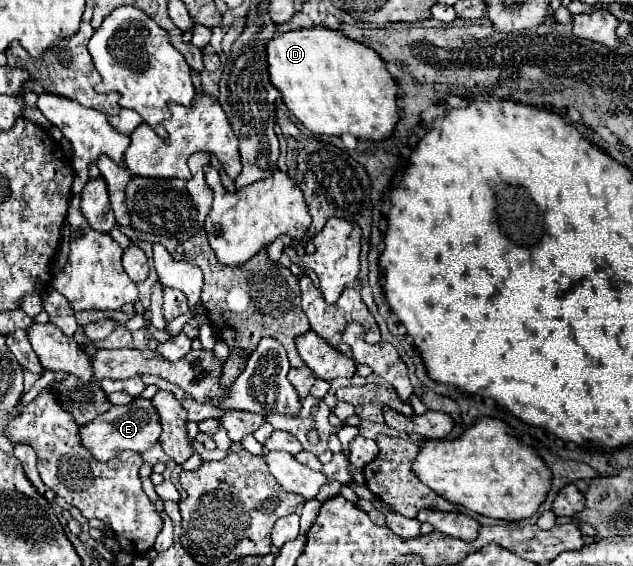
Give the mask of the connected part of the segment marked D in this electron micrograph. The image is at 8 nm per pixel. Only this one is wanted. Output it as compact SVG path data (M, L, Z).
M301 28L277 34L273 40L269 40L267 60L271 84L283 94L285 106L307 130L329 136L341 136L349 132L355 138L365 140L385 140L391 136L399 120L399 108L395 104L397 88L395 80L385 70L383 60L373 48L367 48L365 44L359 44L333 30Z

